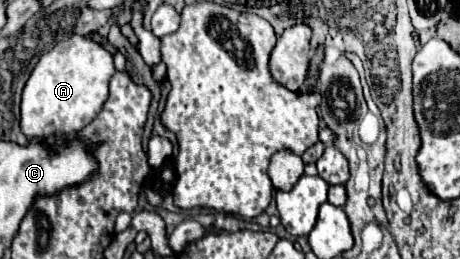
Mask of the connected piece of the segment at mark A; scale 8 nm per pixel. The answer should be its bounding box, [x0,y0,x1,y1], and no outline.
[20,36,114,138]

